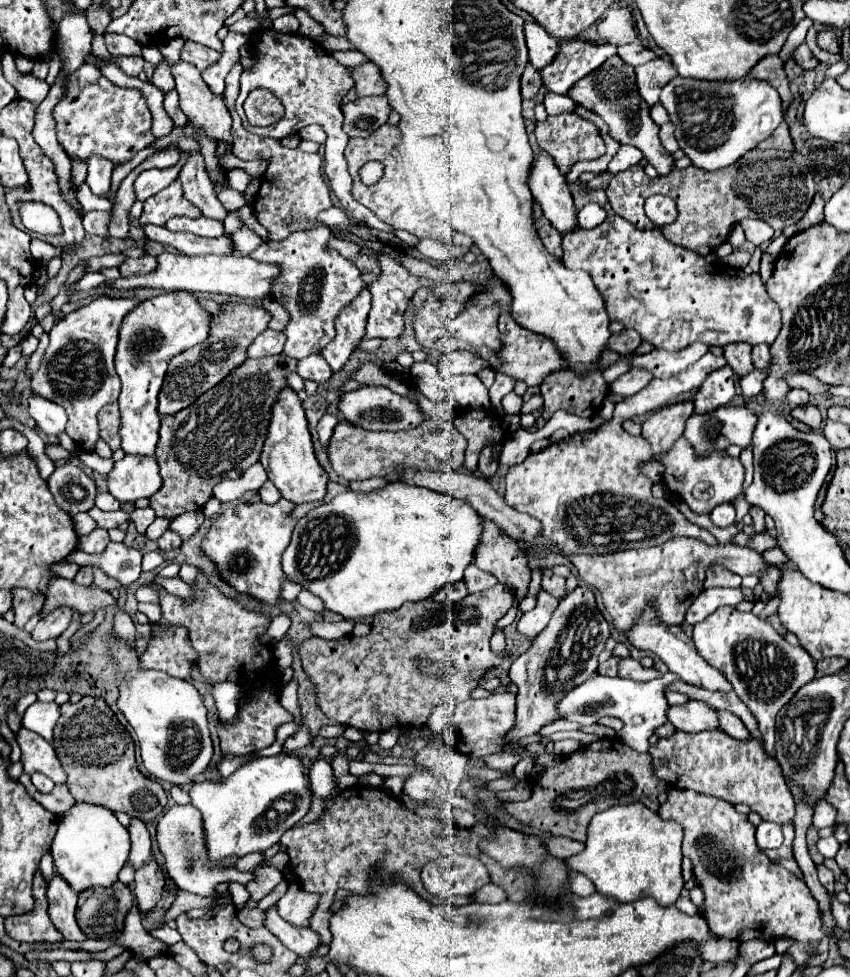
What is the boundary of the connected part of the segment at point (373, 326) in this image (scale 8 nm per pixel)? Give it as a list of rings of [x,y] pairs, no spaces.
[[[381,254],[379,256],[379,264],[381,264],[381,276],[369,286],[369,292],[373,296],[373,304],[371,304],[371,312],[369,312],[369,318],[367,318],[367,330],[365,330],[365,336],[363,340],[369,340],[369,338],[395,338],[403,332],[403,312],[407,308],[407,302],[411,300],[411,296],[415,294],[417,288],[421,286],[431,286],[433,282],[427,280],[427,278],[419,278],[419,276],[413,276],[409,274],[397,260]]]

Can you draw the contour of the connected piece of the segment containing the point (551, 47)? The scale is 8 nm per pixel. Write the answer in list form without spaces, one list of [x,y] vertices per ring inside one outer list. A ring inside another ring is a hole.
[[[525,22],[525,38],[527,38],[527,48],[529,48],[529,62],[541,70],[545,64],[551,64],[559,52],[559,42],[553,40],[545,28],[541,28],[535,22]]]

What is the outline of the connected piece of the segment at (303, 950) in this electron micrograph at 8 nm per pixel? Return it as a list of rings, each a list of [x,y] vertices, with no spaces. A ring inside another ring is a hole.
[[[275,906],[265,910],[263,926],[273,936],[277,936],[289,950],[299,954],[301,958],[307,958],[309,952],[319,946],[319,934],[317,932],[313,932],[311,928],[293,928],[293,924],[289,924],[287,920],[281,920]]]

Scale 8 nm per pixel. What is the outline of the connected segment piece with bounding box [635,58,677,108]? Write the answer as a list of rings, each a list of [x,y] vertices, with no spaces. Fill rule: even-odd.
[[[653,60],[649,64],[637,66],[637,92],[639,96],[653,108],[659,102],[659,94],[663,86],[677,76],[677,70],[673,70],[673,64],[667,60]]]

